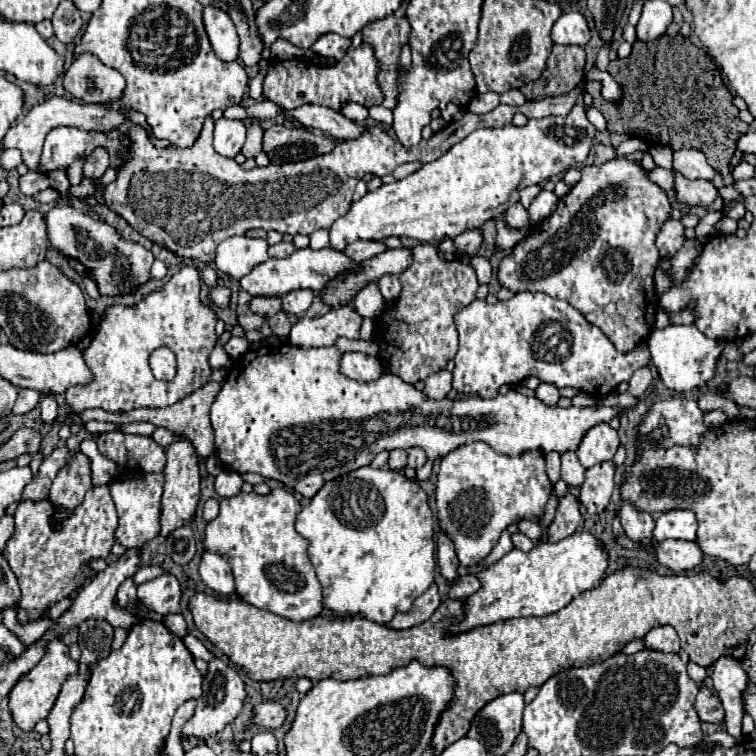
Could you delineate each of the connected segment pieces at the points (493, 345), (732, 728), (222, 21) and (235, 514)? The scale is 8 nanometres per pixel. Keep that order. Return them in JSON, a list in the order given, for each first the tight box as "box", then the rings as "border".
[{"box":[453,293,649,397],"border":[[[515,293],[511,299],[497,301],[495,305],[475,299],[455,315],[455,325],[459,331],[459,351],[455,355],[453,389],[459,395],[495,397],[499,387],[505,383],[519,385],[527,377],[539,377],[559,389],[573,387],[591,397],[605,397],[615,391],[619,383],[629,381],[635,369],[649,363],[648,347],[637,345],[631,353],[619,353],[605,333],[591,325],[577,309],[573,309],[567,301],[553,299],[545,293]]]},{"box":[713,657,747,739],"border":[[[719,657],[713,665],[713,685],[719,693],[719,699],[725,709],[725,729],[735,739],[743,739],[741,719],[743,719],[743,703],[741,695],[747,685],[747,675],[741,665],[733,657]]]},{"box":[203,5,239,61],"border":[[[207,5],[203,9],[203,21],[217,57],[223,61],[235,61],[239,53],[239,37],[231,17],[223,9]]]},{"box":[203,489,323,621],"border":[[[271,489],[269,495],[257,495],[255,491],[251,491],[251,493],[239,493],[233,497],[223,497],[219,501],[219,515],[207,523],[205,539],[203,539],[203,549],[211,553],[219,553],[229,561],[235,575],[237,595],[245,603],[271,611],[291,621],[313,619],[323,609],[321,585],[317,581],[315,569],[307,555],[309,543],[305,537],[301,537],[295,531],[295,517],[299,511],[301,511],[299,501],[287,489]]]}]

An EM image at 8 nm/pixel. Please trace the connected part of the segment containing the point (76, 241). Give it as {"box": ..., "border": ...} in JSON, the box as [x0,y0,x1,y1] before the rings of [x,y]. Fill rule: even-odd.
{"box":[47,205,153,295],"border":[[[57,205],[47,213],[47,231],[49,241],[65,257],[79,257],[95,269],[95,281],[101,295],[127,295],[137,285],[149,281],[149,269],[153,265],[153,253],[143,245],[125,239],[115,227],[93,221],[89,215],[79,213],[69,205]]]}

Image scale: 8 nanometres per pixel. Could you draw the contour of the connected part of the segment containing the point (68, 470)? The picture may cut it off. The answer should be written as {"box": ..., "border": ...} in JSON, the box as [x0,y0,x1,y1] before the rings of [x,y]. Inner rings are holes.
{"box":[51,451,91,523],"border":[[[81,451],[71,453],[71,461],[59,469],[57,477],[51,485],[51,503],[59,507],[55,513],[55,521],[59,523],[67,515],[71,515],[71,509],[83,501],[83,495],[91,489],[91,463],[89,457]]]}

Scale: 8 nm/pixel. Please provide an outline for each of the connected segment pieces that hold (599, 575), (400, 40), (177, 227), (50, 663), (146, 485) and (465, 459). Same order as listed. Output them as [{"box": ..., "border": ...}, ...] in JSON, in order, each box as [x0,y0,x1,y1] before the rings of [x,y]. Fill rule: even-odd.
[{"box":[449,531,607,633],"border":[[[591,531],[573,533],[559,543],[537,543],[527,553],[513,549],[493,567],[477,573],[481,589],[465,599],[465,619],[457,625],[451,625],[449,631],[459,633],[503,619],[555,613],[571,603],[579,593],[599,587],[605,577],[607,565],[607,549]]]},{"box":[363,15,409,109],"border":[[[389,15],[385,19],[367,23],[363,27],[363,41],[373,45],[375,57],[379,59],[379,85],[383,89],[387,109],[395,107],[395,99],[399,95],[399,53],[401,45],[407,43],[409,37],[409,21],[405,17]]]},{"box":[105,67,603,265],"border":[[[591,67],[587,71],[587,75],[583,77],[583,83],[565,95],[547,97],[547,99],[539,99],[539,101],[527,101],[521,107],[497,105],[493,111],[489,111],[485,115],[475,115],[471,111],[465,111],[461,121],[449,123],[445,129],[433,133],[431,139],[421,139],[421,143],[411,149],[405,149],[399,141],[393,141],[379,125],[373,125],[373,127],[367,127],[361,137],[351,139],[351,141],[339,141],[331,153],[321,155],[317,159],[307,159],[307,161],[289,163],[289,165],[255,167],[251,171],[245,171],[241,165],[235,163],[235,159],[227,159],[227,157],[221,157],[219,153],[215,153],[215,149],[211,145],[211,139],[213,139],[213,118],[211,115],[206,117],[201,135],[197,137],[193,147],[185,147],[185,149],[177,149],[177,147],[157,149],[151,145],[145,129],[139,125],[133,125],[129,131],[131,147],[129,147],[129,151],[121,153],[125,163],[119,169],[117,181],[113,181],[113,193],[105,193],[105,201],[111,211],[121,215],[143,237],[173,251],[175,255],[179,255],[183,259],[197,259],[197,261],[211,265],[215,261],[215,249],[221,241],[225,241],[227,237],[233,237],[233,235],[243,235],[249,229],[265,229],[265,231],[273,229],[273,231],[291,233],[291,235],[295,235],[295,233],[311,235],[317,229],[329,229],[333,225],[333,221],[337,221],[339,217],[343,217],[349,211],[353,189],[355,189],[357,181],[361,181],[363,175],[367,175],[367,173],[383,177],[387,173],[393,173],[393,169],[403,163],[435,161],[445,151],[449,151],[455,143],[463,141],[471,131],[475,131],[479,127],[509,125],[509,121],[515,113],[525,113],[529,119],[531,117],[549,117],[549,115],[565,117],[573,109],[577,97],[583,93],[583,87],[589,81],[597,81],[597,79],[593,79],[595,71],[603,73],[597,67]]]},{"box":[9,639,79,731],"border":[[[61,639],[49,641],[47,647],[45,647],[43,659],[41,659],[31,671],[27,671],[27,673],[15,683],[15,687],[13,687],[11,693],[9,693],[9,711],[11,711],[11,717],[13,717],[15,725],[17,725],[19,729],[23,729],[23,731],[31,731],[37,721],[47,719],[49,711],[53,709],[53,705],[55,705],[55,701],[57,701],[57,695],[59,695],[59,691],[61,691],[61,685],[63,685],[65,679],[67,679],[69,675],[73,675],[77,669],[79,669],[79,663],[69,657],[69,647],[67,647]]]},{"box":[111,473,163,547],"border":[[[149,473],[143,475],[147,477],[147,481],[119,481],[115,479],[111,483],[111,497],[115,501],[117,507],[117,515],[119,515],[119,527],[117,527],[117,541],[123,547],[131,547],[131,545],[143,545],[147,541],[151,541],[153,537],[159,535],[161,531],[161,493],[163,493],[163,473]]]},{"box":[437,441,553,567],"border":[[[477,441],[447,453],[441,459],[441,469],[437,475],[437,513],[439,513],[441,529],[447,529],[447,535],[455,543],[455,553],[459,563],[467,567],[483,561],[497,545],[501,531],[507,529],[507,525],[515,523],[517,519],[537,521],[551,495],[551,489],[553,485],[547,479],[545,455],[541,451],[525,451],[519,457],[509,457],[495,453],[487,443]]]}]

